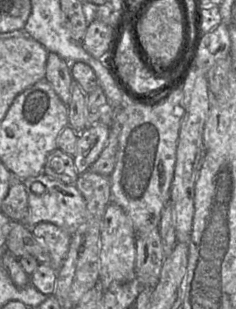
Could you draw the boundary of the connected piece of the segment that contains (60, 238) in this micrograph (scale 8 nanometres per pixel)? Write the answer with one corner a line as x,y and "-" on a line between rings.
40,222
30,230
37,240
46,245
52,258
50,266
58,270
67,256
72,235
48,222

